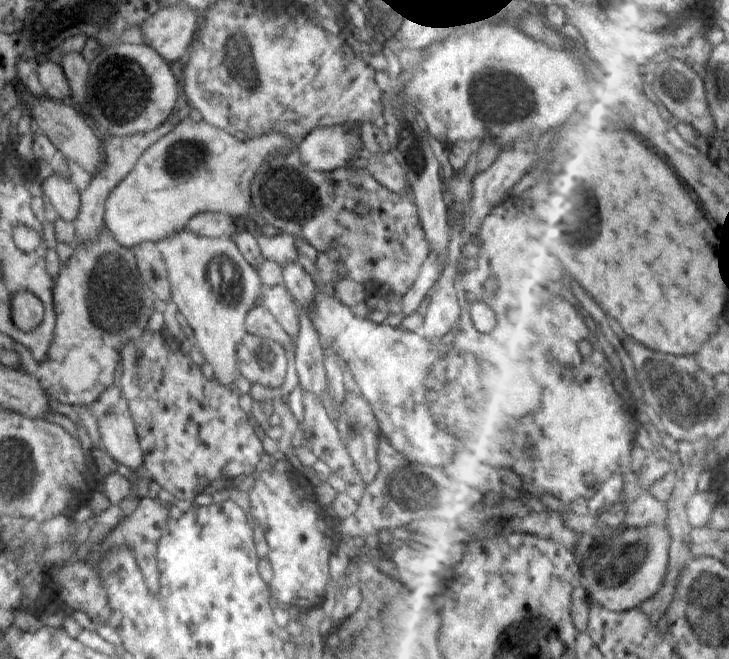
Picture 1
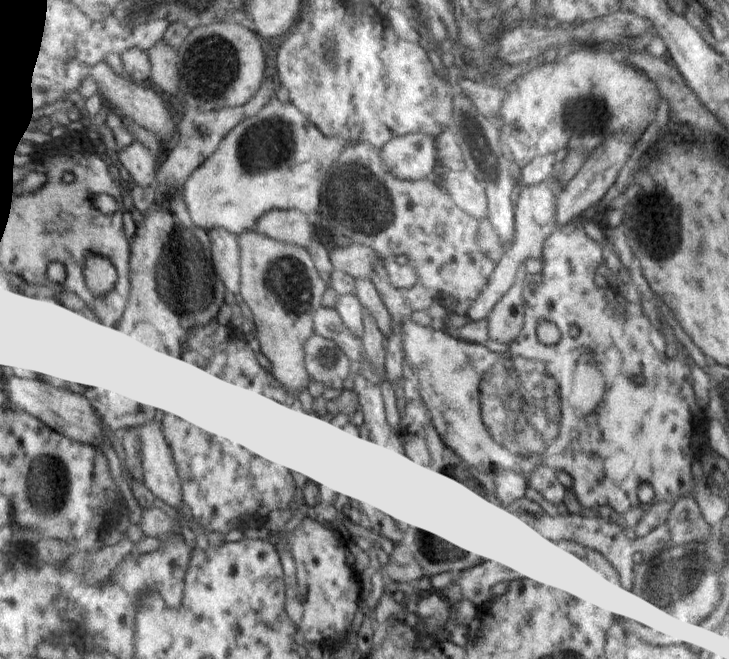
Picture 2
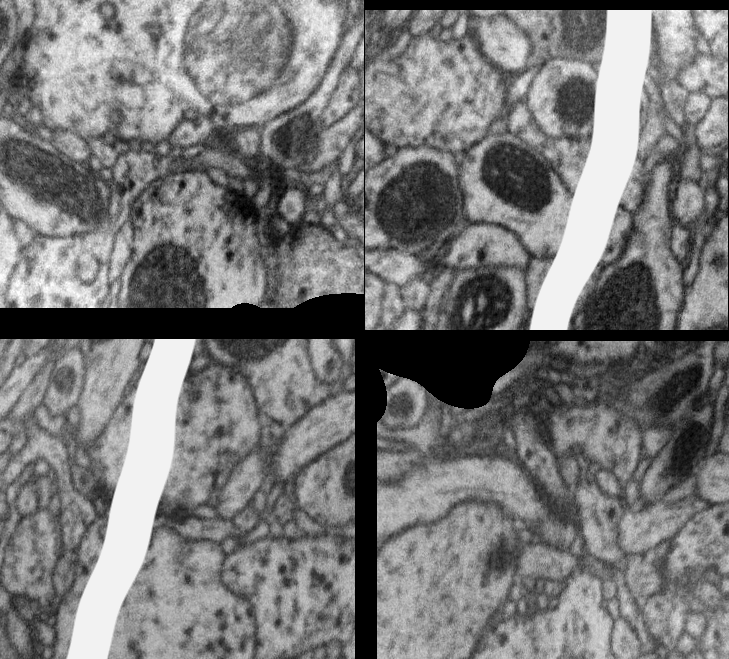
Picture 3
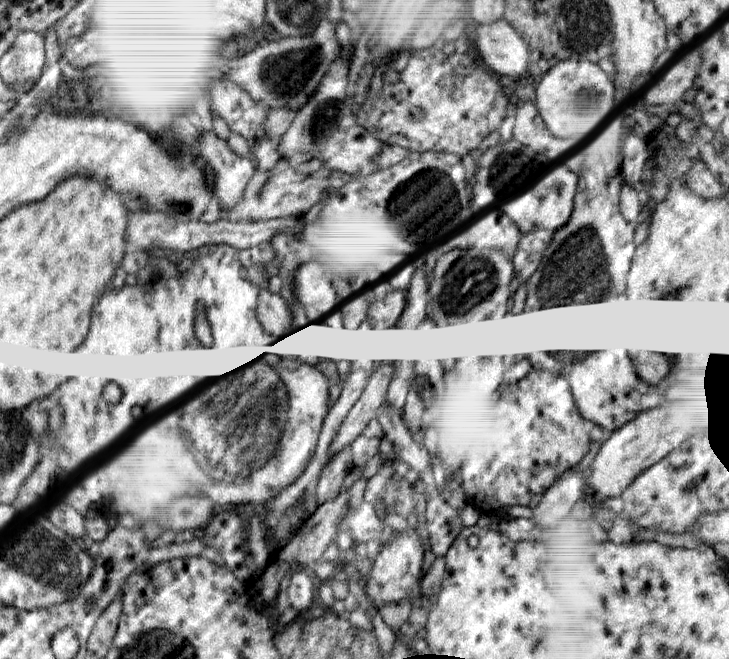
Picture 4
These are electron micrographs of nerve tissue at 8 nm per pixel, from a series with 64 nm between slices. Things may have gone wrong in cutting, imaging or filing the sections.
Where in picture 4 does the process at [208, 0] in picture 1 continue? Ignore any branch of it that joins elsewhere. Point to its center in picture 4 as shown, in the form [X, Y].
[487, 6]

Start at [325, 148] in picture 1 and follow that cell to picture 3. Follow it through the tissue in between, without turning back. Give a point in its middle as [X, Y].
[720, 479]

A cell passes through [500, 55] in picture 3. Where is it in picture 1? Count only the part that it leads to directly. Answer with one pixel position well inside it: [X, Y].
[170, 31]

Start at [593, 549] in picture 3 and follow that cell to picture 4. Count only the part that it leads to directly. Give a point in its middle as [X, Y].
[234, 173]

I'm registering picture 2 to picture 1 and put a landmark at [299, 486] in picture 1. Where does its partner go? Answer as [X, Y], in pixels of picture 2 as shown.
[329, 530]

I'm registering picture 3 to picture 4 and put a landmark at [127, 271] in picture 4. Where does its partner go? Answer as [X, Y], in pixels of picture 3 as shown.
[508, 599]

